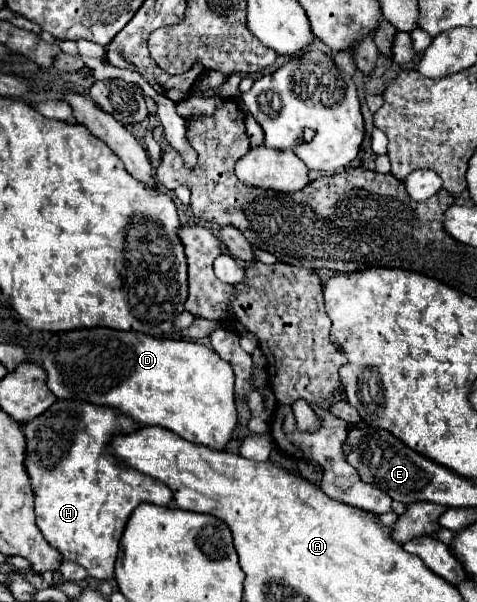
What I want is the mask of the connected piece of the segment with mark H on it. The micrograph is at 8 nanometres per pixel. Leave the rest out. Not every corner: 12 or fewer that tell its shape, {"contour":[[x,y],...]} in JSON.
{"contour":[[55,401],[23,423],[37,527],[113,577],[141,503],[171,489],[105,453],[139,423]]}

